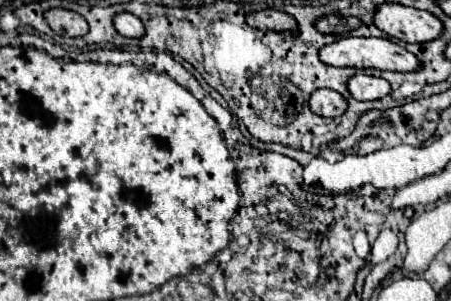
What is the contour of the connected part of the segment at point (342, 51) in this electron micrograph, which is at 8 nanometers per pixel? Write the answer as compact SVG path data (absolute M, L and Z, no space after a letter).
M345 37L339 39L331 45L325 45L319 51L319 57L323 63L333 65L333 67L357 67L357 69L379 69L379 71L403 71L403 73L413 73L419 71L419 59L409 53L403 45L393 43L385 37L375 39L375 37Z

